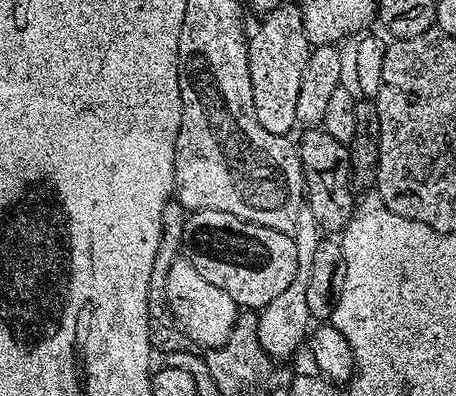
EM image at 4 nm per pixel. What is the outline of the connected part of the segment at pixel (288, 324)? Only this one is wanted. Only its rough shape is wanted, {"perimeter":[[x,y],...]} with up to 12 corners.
{"perimeter":[[311,210],[297,216],[297,276],[258,311],[261,348],[287,360],[313,322],[309,271],[321,228]]}

